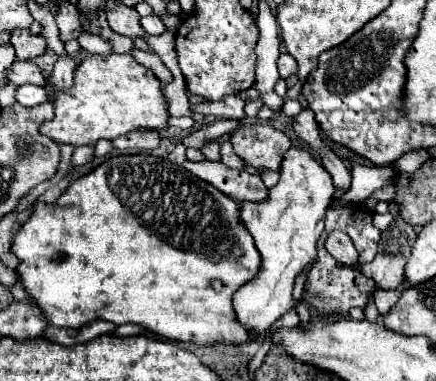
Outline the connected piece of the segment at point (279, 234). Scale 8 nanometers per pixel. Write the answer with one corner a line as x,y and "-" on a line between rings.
292,146
282,160
280,182
272,188
268,202
240,204
242,220
256,240
256,248
262,254
260,274
256,282
244,284
234,294
234,310
238,320
264,334
286,310
296,308
292,300
294,278
316,258
316,242
324,230
324,214
332,202
334,186
328,170
316,162
306,148

